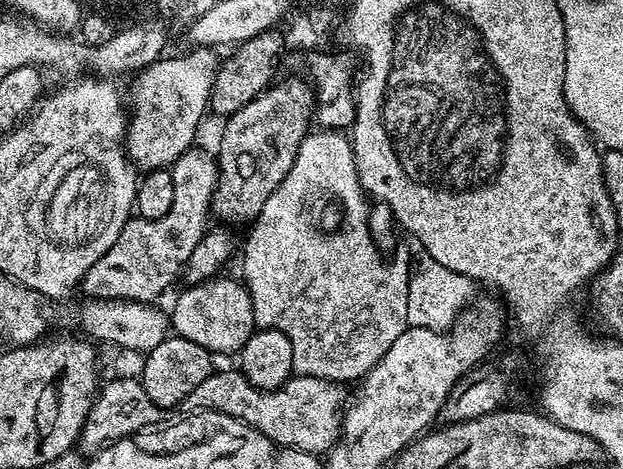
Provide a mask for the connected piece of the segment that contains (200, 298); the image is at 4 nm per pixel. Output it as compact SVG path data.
M225 276L182 288L171 310L172 332L191 343L199 343L199 347L203 347L210 355L240 354L247 339L255 331L253 304L248 288L240 280L232 281Z

